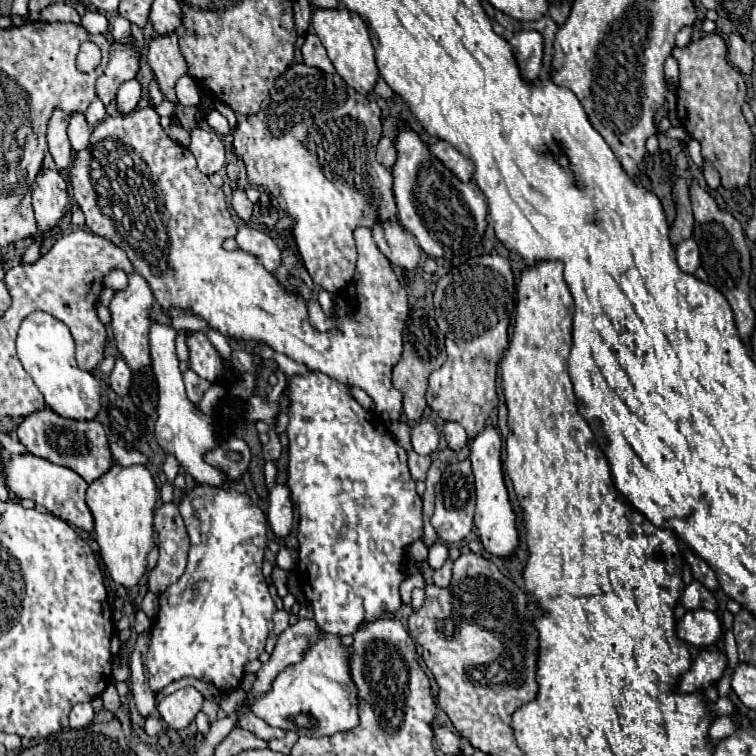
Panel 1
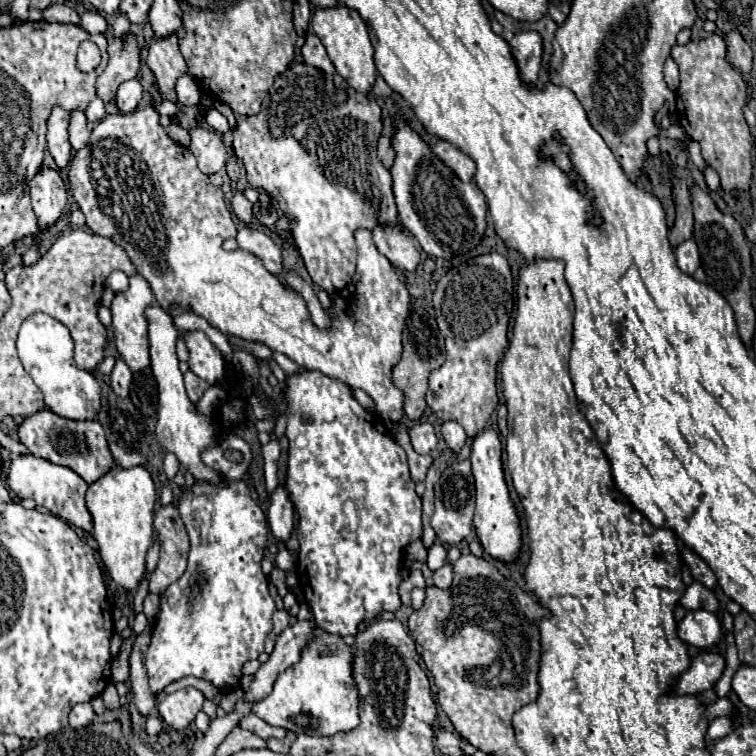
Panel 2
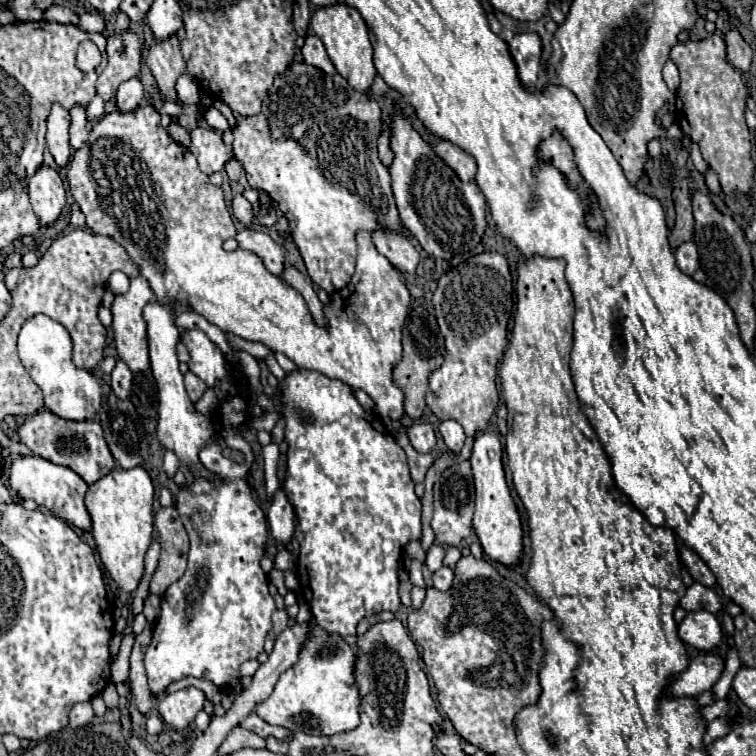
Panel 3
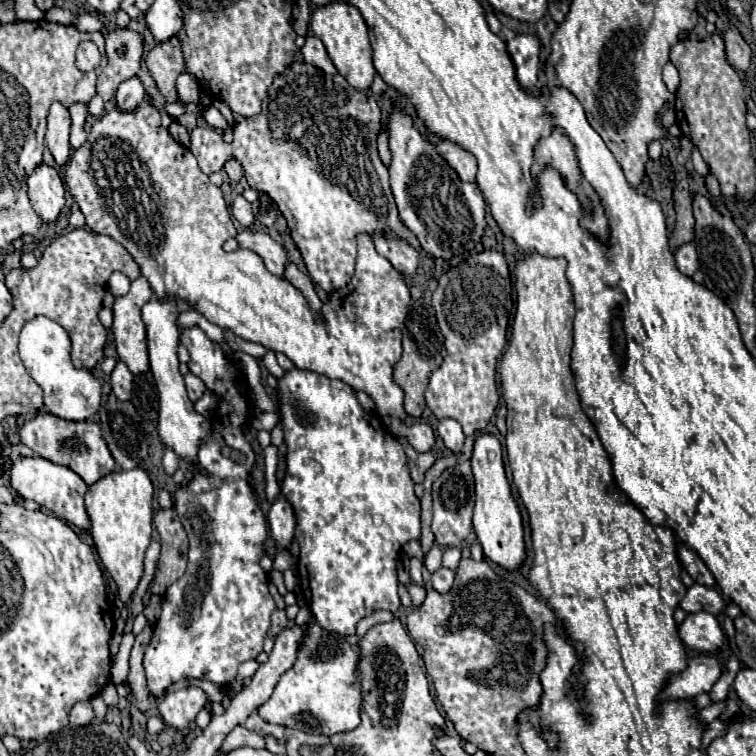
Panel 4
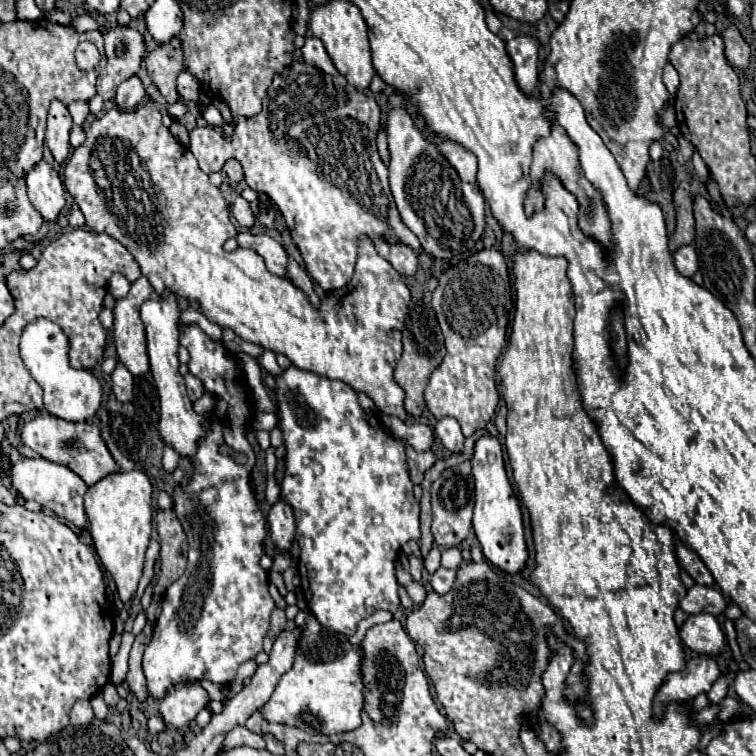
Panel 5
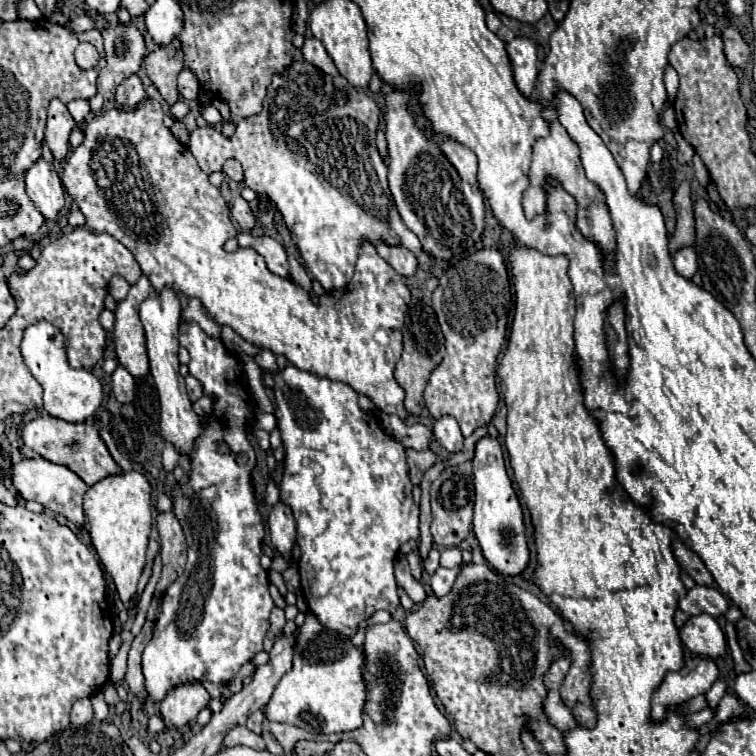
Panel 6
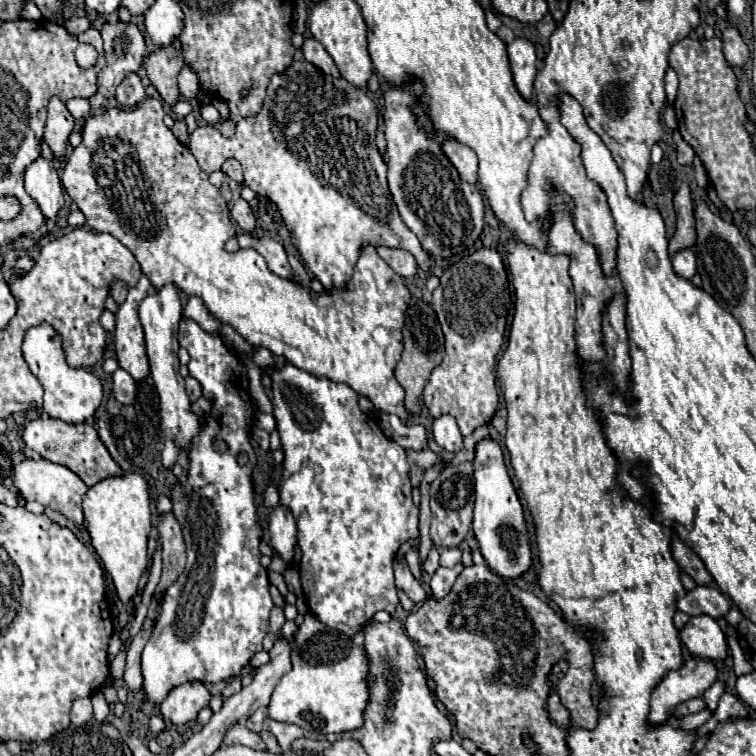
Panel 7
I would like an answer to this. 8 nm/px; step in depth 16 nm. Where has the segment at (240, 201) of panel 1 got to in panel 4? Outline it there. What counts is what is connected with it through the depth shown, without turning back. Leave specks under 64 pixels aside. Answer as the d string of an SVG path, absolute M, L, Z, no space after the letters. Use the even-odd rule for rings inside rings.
M238 194L238 196L234 198L234 202L232 202L232 214L234 214L234 218L236 218L242 226L250 226L250 224L254 222L254 214L252 214L250 202L248 202L242 194Z

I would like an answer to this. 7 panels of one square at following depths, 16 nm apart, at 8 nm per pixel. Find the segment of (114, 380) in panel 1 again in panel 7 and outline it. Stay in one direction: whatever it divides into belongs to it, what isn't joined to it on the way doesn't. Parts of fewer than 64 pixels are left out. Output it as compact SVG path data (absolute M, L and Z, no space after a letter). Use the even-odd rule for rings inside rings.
M118 368L112 374L112 392L114 392L116 400L120 404L132 404L134 402L134 390L136 390L134 378L124 368Z

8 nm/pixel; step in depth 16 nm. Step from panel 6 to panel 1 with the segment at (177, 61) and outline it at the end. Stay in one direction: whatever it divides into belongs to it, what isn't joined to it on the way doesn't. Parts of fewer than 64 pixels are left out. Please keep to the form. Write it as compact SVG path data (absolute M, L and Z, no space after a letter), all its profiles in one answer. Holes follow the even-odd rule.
M176 32L166 34L166 36L154 36L150 40L148 64L154 72L166 100L170 100L172 104L178 104L174 84L180 76L184 76L188 72L188 66L186 66L184 56L180 54Z

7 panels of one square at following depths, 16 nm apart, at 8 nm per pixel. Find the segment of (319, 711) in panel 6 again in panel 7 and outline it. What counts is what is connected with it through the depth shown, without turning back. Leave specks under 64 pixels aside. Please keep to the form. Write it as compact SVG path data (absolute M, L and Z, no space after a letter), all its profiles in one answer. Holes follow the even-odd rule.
M312 612L306 614L304 624L298 628L292 642L292 670L286 672L276 684L270 704L268 718L276 722L296 724L310 734L340 734L348 730L356 730L362 724L362 712L368 704L368 656L364 656L364 648L352 644L352 640L332 628L324 628L316 620Z

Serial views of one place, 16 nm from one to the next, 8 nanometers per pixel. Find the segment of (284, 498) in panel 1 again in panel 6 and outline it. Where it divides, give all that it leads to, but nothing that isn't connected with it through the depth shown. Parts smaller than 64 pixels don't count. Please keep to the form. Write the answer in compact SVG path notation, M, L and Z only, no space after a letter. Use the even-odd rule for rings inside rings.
M278 502L272 508L272 512L268 516L268 528L270 528L270 538L272 538L272 544L276 546L276 550L282 556L290 556L292 544L296 538L296 522L294 522L292 510L286 504Z

